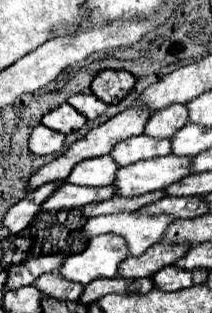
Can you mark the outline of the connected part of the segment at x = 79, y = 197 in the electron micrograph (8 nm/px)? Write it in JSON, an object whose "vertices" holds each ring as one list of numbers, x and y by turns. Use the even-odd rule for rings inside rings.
{"vertices":[[63,183,45,203,43,211,61,211,61,209,75,209,85,207,95,201,105,201,117,193,115,185,109,187,77,187,71,183]]}

